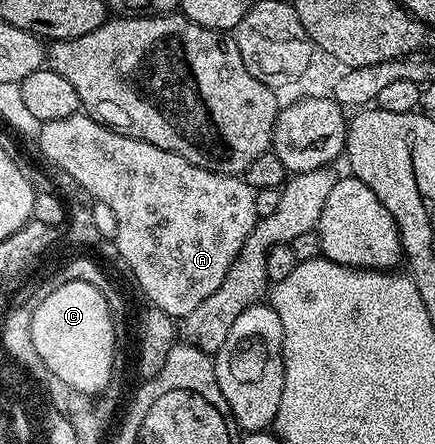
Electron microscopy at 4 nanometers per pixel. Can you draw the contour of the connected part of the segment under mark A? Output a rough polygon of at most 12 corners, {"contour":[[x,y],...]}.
{"contour":[[83,112],[40,153],[106,203],[155,308],[210,299],[258,220],[211,173]]}

